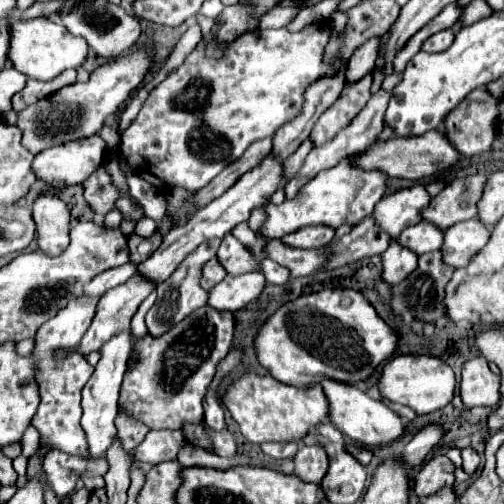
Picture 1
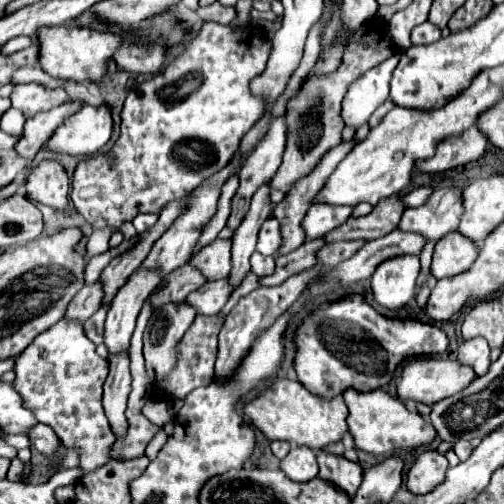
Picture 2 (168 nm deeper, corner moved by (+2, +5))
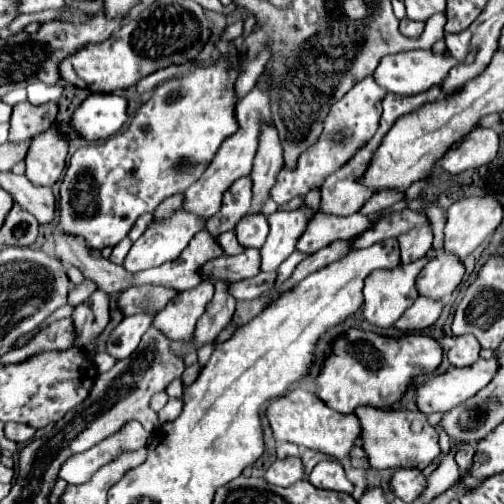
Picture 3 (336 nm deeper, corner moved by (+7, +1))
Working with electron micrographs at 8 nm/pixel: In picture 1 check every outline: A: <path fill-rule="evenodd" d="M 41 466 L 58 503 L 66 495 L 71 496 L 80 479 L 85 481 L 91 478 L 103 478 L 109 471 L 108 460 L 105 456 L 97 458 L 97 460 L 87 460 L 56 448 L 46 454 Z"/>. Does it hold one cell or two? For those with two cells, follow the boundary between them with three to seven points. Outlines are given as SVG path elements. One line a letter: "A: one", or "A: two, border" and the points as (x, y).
A: one

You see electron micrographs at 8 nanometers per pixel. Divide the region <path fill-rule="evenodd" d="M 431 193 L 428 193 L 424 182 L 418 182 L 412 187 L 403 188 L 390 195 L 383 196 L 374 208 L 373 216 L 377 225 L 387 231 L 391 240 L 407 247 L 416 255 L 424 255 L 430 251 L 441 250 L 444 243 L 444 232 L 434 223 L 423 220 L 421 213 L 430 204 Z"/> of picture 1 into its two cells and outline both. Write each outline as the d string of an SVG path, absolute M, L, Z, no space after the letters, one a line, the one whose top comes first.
M418 182L383 196L374 208L374 220L382 230L387 231L391 240L396 240L404 229L423 220L421 213L430 200L431 193L428 193L425 183Z
M421 220L420 223L404 229L396 241L416 255L424 255L430 251L441 250L444 243L444 232L434 223Z

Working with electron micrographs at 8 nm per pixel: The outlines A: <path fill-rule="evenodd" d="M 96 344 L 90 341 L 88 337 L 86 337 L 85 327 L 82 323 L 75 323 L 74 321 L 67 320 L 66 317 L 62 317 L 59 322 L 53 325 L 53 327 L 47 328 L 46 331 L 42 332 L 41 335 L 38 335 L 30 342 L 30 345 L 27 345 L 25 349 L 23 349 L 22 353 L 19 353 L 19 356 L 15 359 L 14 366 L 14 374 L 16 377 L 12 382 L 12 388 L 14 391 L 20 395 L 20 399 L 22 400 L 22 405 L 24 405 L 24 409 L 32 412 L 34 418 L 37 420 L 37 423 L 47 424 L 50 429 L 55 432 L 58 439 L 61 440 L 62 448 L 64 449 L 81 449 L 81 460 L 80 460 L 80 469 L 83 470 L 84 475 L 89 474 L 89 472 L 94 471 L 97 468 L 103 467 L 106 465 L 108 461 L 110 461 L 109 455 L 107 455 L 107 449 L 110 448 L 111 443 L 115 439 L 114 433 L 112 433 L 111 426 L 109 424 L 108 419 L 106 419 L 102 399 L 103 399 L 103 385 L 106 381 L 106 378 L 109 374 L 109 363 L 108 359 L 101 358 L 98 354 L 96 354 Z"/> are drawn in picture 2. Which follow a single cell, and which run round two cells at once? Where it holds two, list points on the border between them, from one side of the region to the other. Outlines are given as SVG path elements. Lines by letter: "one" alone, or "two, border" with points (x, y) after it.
A: one

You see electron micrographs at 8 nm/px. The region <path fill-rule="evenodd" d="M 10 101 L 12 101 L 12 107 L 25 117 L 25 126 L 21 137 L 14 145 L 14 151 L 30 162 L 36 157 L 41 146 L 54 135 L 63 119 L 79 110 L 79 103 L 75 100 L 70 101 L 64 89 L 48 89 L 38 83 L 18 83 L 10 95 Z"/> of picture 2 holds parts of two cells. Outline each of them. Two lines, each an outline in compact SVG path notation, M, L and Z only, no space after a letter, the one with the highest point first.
M18 83L10 95L12 107L16 108L25 119L39 112L47 112L61 104L70 102L64 89L48 89L38 83Z
M72 100L61 104L61 107L47 112L39 112L38 115L25 119L25 126L21 132L21 137L14 145L14 151L23 159L28 159L31 162L38 154L41 146L54 135L63 119L72 116L77 110L79 110L79 103Z

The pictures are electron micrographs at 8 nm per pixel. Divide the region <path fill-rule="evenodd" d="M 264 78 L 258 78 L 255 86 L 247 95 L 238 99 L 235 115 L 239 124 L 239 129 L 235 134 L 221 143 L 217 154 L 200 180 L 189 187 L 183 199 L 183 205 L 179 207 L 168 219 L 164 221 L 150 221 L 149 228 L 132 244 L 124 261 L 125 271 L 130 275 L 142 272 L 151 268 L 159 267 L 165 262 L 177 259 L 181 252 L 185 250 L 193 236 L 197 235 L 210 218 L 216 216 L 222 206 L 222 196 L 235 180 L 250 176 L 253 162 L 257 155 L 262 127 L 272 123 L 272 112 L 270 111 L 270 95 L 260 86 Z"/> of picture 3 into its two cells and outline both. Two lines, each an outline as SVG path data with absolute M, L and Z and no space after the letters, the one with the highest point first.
M258 78L255 86L248 92L247 95L238 99L235 109L235 115L239 124L239 129L235 134L229 136L228 139L221 143L217 154L213 157L213 161L205 173L201 175L200 180L192 184L189 187L183 199L184 212L194 213L197 217L202 217L206 224L210 218L216 216L222 206L222 196L226 190L229 190L230 185L233 185L235 180L250 176L252 172L253 162L257 155L257 149L260 142L260 136L262 127L264 125L270 125L272 123L272 112L270 111L270 95L267 94L267 90L263 88L261 92L260 86L262 85L264 78Z
M179 207L168 219L164 221L150 221L149 228L132 244L124 261L125 271L130 275L142 272L151 268L159 267L165 262L177 259L181 252L185 250L193 236L197 235L201 229L204 229L204 219L197 217L194 213L184 212Z

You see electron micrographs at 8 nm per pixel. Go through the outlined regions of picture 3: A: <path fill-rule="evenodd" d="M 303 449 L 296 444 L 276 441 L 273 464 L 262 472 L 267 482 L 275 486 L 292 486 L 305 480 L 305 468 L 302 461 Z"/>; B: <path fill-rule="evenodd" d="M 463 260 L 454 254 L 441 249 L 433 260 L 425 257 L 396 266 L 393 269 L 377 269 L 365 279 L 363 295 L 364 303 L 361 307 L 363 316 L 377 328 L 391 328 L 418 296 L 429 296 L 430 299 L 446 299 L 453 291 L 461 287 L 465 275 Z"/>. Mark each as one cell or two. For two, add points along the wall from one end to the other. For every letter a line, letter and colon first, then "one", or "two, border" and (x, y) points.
A: two, border (301, 457), (286, 456), (274, 458)
B: two, border (428, 259), (415, 278), (416, 291), (420, 295)

